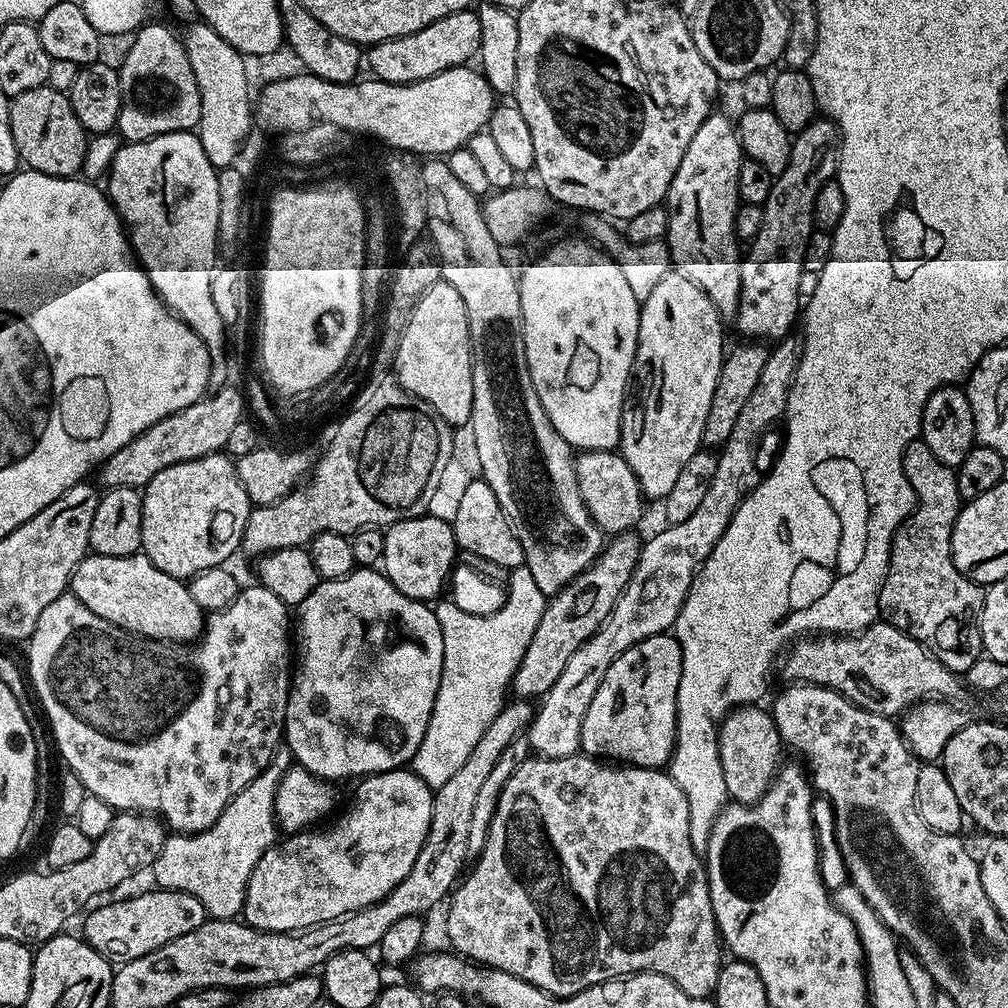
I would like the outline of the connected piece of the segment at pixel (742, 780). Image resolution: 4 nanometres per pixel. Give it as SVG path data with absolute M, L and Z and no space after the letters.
M745 704L743 708L734 708L724 717L720 725L720 761L722 778L726 778L726 790L737 804L756 804L772 785L778 769L781 767L780 748L782 741L778 726L767 707Z

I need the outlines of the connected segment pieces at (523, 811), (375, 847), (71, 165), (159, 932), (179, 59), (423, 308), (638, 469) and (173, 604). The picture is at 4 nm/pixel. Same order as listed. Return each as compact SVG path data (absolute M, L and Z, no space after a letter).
M583 754L566 758L537 755L535 758L522 760L518 770L510 774L506 786L500 791L486 846L482 854L475 857L473 864L476 865L473 866L472 873L470 868L467 875L452 889L446 904L451 947L459 955L484 966L506 970L538 986L544 992L549 992L551 996L573 996L592 984L605 984L608 980L627 978L633 972L662 974L694 998L706 1000L715 993L722 967L722 941L710 902L708 869L690 838L690 802L682 786L678 786L678 782L674 782L667 771L658 768L613 766Z
M407 767L376 772L363 777L357 784L360 785L356 788L356 801L349 806L345 816L335 817L333 828L321 827L289 835L262 854L245 890L244 923L263 932L296 932L299 928L313 928L323 920L333 920L345 912L357 912L360 908L380 903L394 886L398 886L398 882L402 882L402 878L406 878L406 874L410 874L430 830L433 789Z
M47 86L26 90L26 94L11 97L8 113L14 146L31 171L72 178L83 169L90 136L78 122L78 114L74 114L65 93Z
M153 891L94 909L84 920L83 939L105 959L119 966L134 958L142 958L142 954L150 954L166 946L166 942L190 934L190 930L204 924L206 911L198 897L188 893Z
M164 24L143 25L131 37L132 45L124 56L124 61L118 64L120 74L120 89L122 90L122 107L118 114L116 128L125 141L149 140L162 134L175 132L191 132L200 123L202 102L198 82L194 82L194 70L190 70L190 58L186 58L183 39L176 36Z
M431 284L422 293L401 336L394 365L394 379L410 394L425 400L444 421L467 425L472 419L472 339L466 306L454 286Z
M675 270L669 271L667 276L660 279L658 286L654 286L654 290L650 290L650 294L641 303L640 321L638 322L638 346L636 347L636 357L632 363L630 387L624 397L618 451L630 466L630 470L634 470L634 478L638 478L638 486L644 491L645 497L649 501L660 502L663 501L666 494L670 494L671 488L674 487L674 481L678 479L678 474L682 474L682 466L686 466L686 462L690 462L690 458L694 458L704 444L706 418L710 414L710 398L714 398L714 386L718 386L718 374L722 370L722 362L726 355L723 327L725 328L725 325L720 319L714 302L710 302L706 293L698 286L694 286L694 282L690 282L690 278L681 276Z
M89 554L84 557L78 567L74 570L70 581L71 595L86 606L98 618L106 618L114 626L124 629L138 636L144 637L149 642L167 642L169 644L187 644L199 640L200 633L204 631L206 613L203 608L190 598L190 590L187 583L175 580L170 574L158 570L148 561L143 554L134 556L98 556Z

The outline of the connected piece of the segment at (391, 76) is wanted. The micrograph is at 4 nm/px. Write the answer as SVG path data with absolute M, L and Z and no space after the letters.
M465 10L455 12L438 22L430 22L414 34L383 40L380 44L371 45L366 52L366 68L373 77L391 84L413 84L430 78L439 72L458 68L469 63L468 60L480 51L480 23L476 12Z

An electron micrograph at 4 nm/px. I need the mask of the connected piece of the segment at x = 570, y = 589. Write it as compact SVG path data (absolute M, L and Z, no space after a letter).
M635 531L613 535L605 543L604 550L597 556L596 561L585 572L579 572L545 603L538 630L534 630L534 638L530 646L526 646L526 654L512 679L511 691L517 697L544 697L550 686L558 682L558 674L562 674L566 662L570 662L574 650L586 643L600 629L610 610L614 610L622 590L634 574L640 557L642 540L636 535Z

